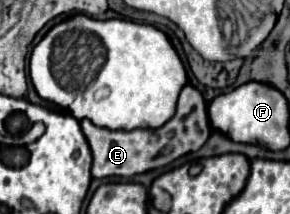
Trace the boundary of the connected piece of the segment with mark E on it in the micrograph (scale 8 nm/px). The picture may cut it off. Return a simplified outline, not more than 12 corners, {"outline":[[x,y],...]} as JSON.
{"outline":[[189,84],[157,130],[81,120],[91,174],[131,178],[201,150],[207,104]]}

